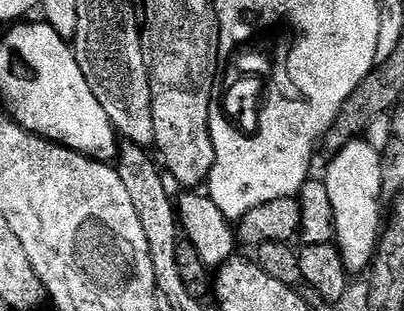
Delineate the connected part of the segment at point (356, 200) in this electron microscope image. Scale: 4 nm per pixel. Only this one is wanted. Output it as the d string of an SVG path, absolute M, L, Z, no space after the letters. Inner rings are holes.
M367 140L347 144L339 153L332 155L329 171L323 175L327 196L331 196L331 208L335 212L337 236L335 245L341 249L343 264L350 275L368 271L377 253L377 241L383 229L383 168L381 151L371 148Z

